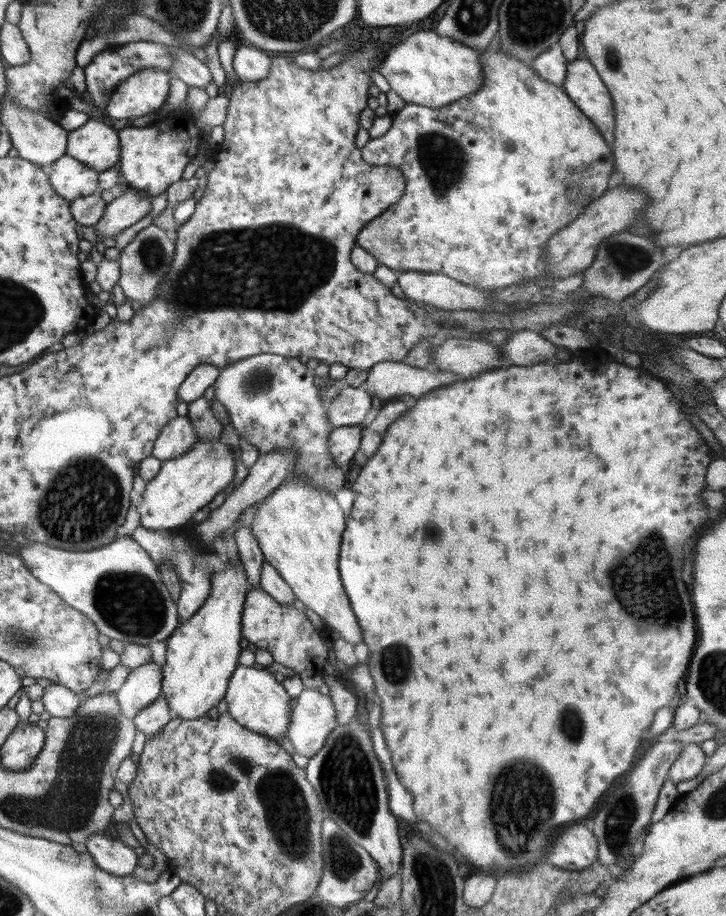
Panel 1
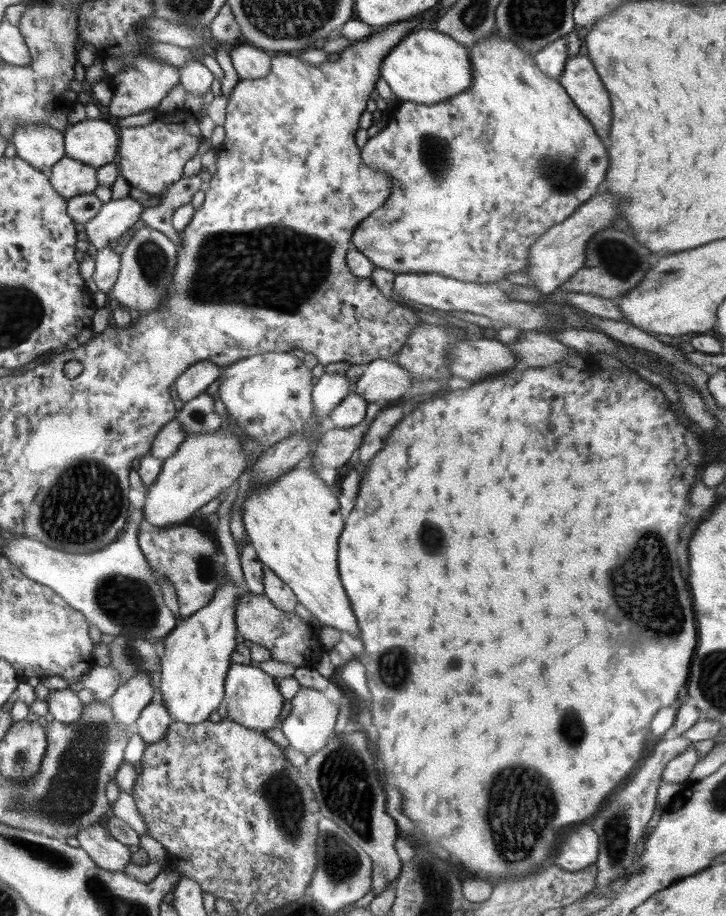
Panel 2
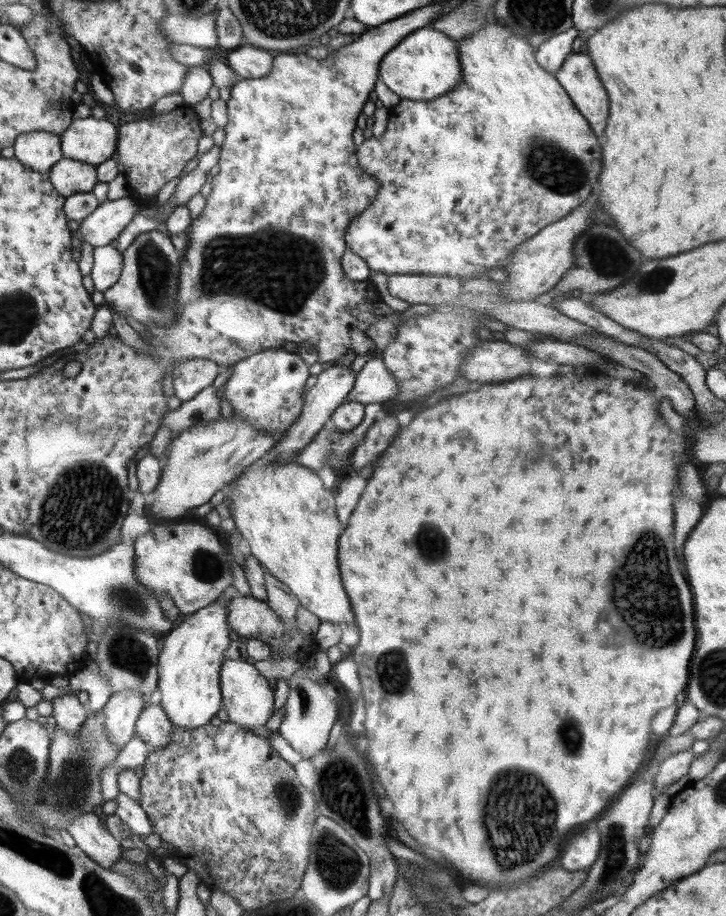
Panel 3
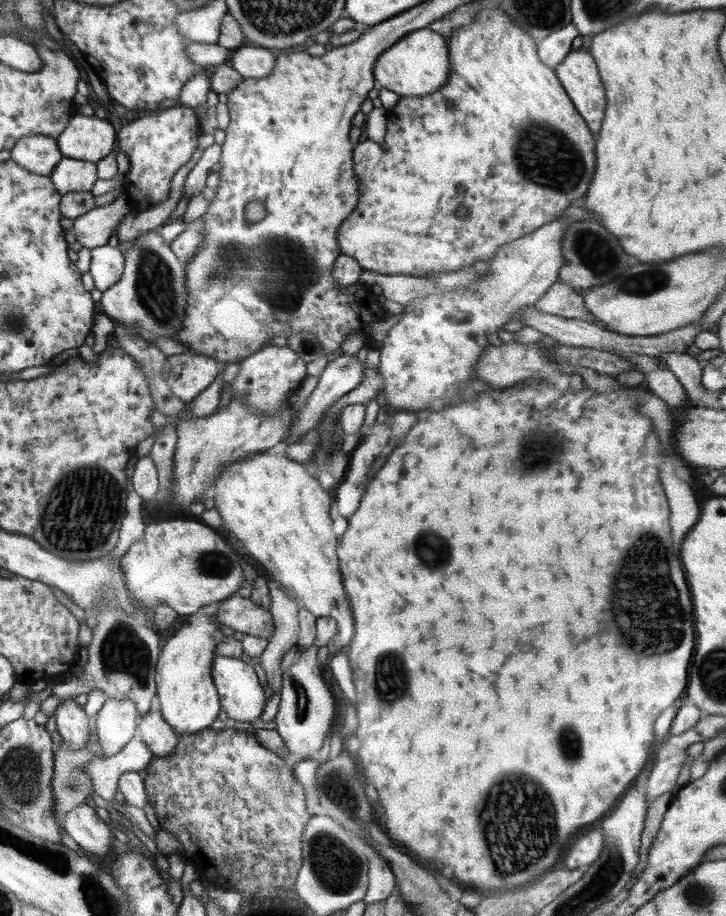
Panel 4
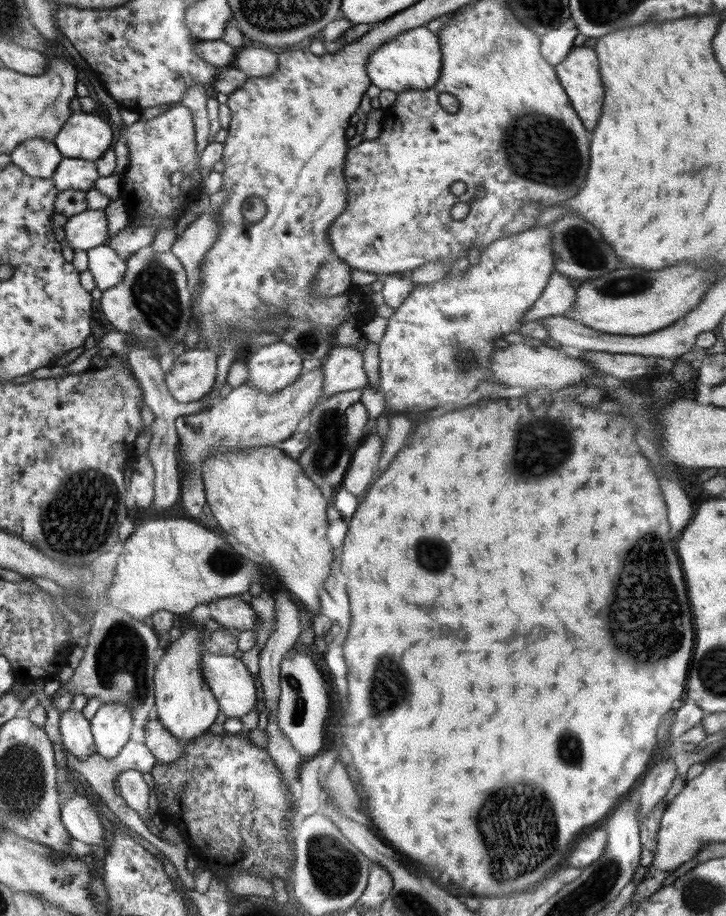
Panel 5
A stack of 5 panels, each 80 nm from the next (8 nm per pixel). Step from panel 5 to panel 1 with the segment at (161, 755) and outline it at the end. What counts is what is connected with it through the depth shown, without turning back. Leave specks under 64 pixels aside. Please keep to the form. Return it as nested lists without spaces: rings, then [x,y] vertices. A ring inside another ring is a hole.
[[[158,697],[152,704],[138,711],[133,724],[137,731],[142,731],[147,739],[151,739],[157,732],[162,731],[162,728],[165,728],[173,718],[174,715],[166,699]]]

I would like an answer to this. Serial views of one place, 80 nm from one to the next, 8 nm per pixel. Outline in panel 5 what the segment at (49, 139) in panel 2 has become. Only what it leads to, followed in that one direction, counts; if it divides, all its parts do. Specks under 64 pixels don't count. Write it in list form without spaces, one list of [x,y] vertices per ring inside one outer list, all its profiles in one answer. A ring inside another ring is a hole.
[[[43,138],[23,140],[10,154],[12,165],[22,169],[26,176],[48,180],[63,159],[53,143]]]

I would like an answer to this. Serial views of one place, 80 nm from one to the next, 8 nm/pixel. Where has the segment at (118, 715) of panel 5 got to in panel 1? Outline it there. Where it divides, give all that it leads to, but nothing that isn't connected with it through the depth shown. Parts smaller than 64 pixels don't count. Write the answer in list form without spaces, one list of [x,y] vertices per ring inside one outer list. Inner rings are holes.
[[[155,662],[142,664],[129,672],[124,685],[115,694],[122,716],[134,720],[141,708],[152,704],[162,693],[162,670]]]

